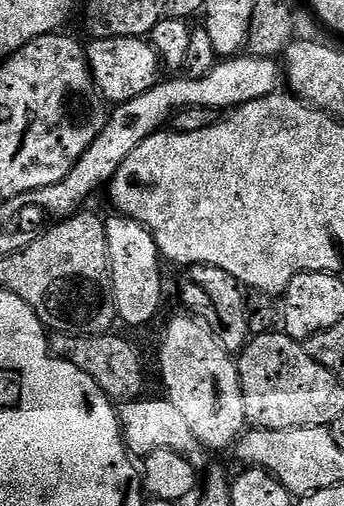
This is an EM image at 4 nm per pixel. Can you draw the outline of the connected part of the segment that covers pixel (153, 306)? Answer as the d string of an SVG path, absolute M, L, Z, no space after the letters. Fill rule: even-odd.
M115 217L106 223L110 295L119 322L132 327L144 327L160 311L160 263L162 256L154 237L133 219Z

